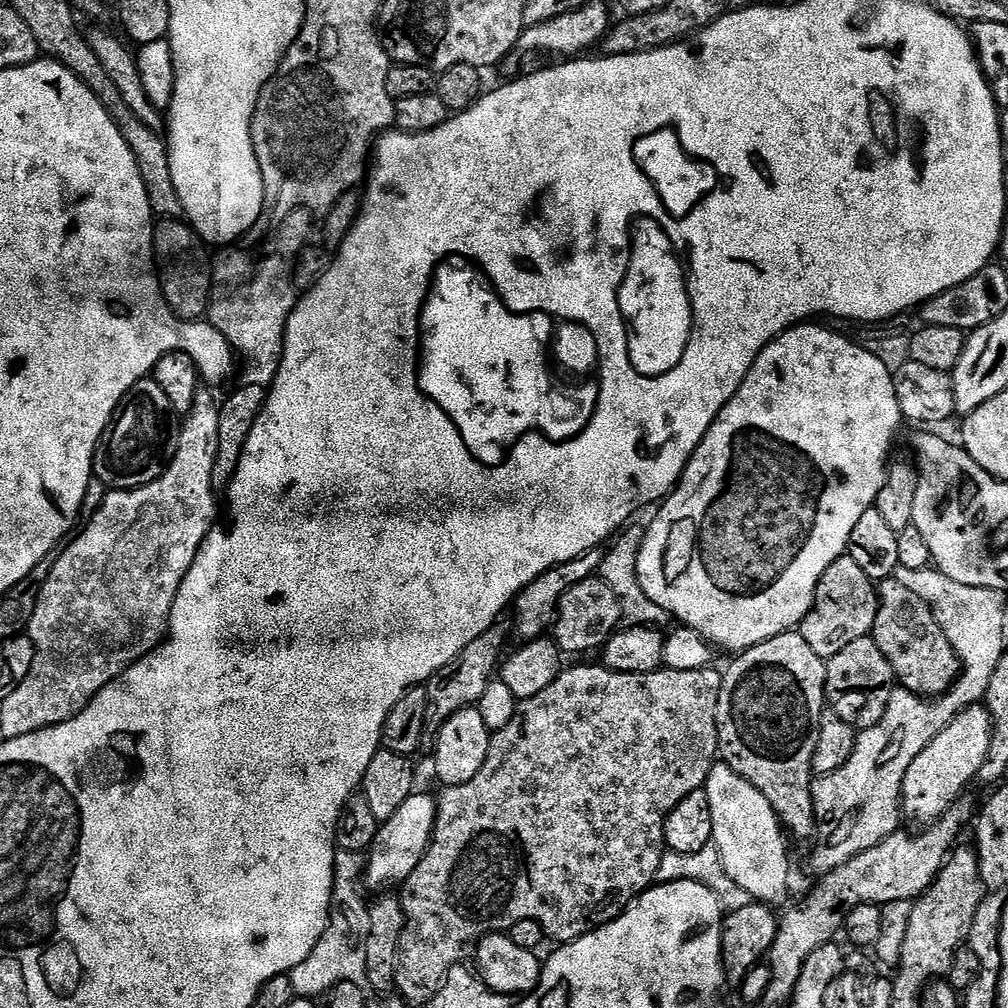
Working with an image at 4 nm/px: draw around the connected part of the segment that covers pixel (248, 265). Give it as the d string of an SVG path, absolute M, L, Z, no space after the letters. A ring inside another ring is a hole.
M307 211L290 212L275 227L269 252L256 258L236 250L222 250L213 259L212 294L206 313L210 324L230 342L238 360L238 376L250 386L267 389L280 369L284 353L284 331L298 299L292 282L292 263L298 257L304 235L308 232Z

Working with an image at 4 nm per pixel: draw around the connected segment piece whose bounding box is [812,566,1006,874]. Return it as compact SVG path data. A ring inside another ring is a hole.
M932 566L922 569L899 567L894 578L902 582L902 586L914 590L914 594L921 596L932 607L932 616L960 659L962 674L935 702L915 696L905 688L895 688L890 694L890 706L886 706L886 714L882 714L882 722L863 729L857 735L850 762L834 770L834 774L821 776L813 783L812 810L816 814L818 839L812 864L820 874L836 869L864 850L878 846L878 842L898 831L902 821L902 786L906 770L910 770L910 762L926 750L928 743L963 708L983 701L990 686L990 677L994 675L999 659L1006 653L1002 636L1005 593L982 586L962 586L962 582L946 578L946 574Z

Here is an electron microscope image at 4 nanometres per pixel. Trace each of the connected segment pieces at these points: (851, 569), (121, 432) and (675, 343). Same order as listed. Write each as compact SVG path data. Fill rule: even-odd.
M845 554L828 567L826 574L822 574L812 608L804 615L798 631L816 654L827 658L838 654L838 650L850 646L850 642L858 638L871 636L879 609L880 593L877 585L859 568L854 558Z
M151 378L138 381L122 398L122 402L118 402L98 442L92 459L93 477L108 490L141 488L158 479L170 456L168 419L173 419L173 416L170 398L166 398L162 386Z
M641 223L632 236L632 249L635 259L629 262L626 280L617 288L630 321L630 362L638 374L662 377L678 366L685 354L693 326L692 303L687 283L680 278L668 242L656 225Z

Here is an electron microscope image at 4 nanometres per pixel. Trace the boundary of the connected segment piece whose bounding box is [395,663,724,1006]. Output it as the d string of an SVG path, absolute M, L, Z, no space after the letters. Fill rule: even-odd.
M596 663L596 664L580 664L580 665L578 665L578 666L577 666L577 668L568 668L568 667L565 667L565 668L564 668L564 669L563 669L563 671L561 671L561 673L560 673L560 676L559 676L559 677L558 677L558 678L554 678L554 682L550 682L550 686L546 686L546 690L542 690L542 694L534 694L534 698L530 698L530 699L529 699L529 700L522 700L522 701L519 701L519 704L518 704L518 707L517 707L517 710L516 710L516 716L515 716L515 718L514 718L514 719L512 719L512 720L511 720L511 721L510 721L510 722L506 722L506 726L502 726L502 730L501 730L501 731L500 731L500 732L493 732L493 733L491 733L491 737L492 737L492 741L491 741L491 742L490 742L490 746L489 746L489 747L488 747L488 753L487 753L487 754L486 754L486 762L482 762L482 770L478 770L478 774L474 774L474 778L470 778L470 782L466 782L466 783L465 783L465 784L449 784L449 785L447 785L447 787L445 787L445 788L444 788L444 789L443 789L443 791L444 791L444 793L442 793L442 794L441 794L441 796L438 796L438 799L437 799L437 800L436 800L436 825L435 825L435 826L434 826L434 830L433 830L433 831L432 831L432 841L431 841L431 842L430 842L430 843L428 843L428 849L427 849L427 850L426 850L426 854L425 854L425 855L424 855L424 857L423 857L423 858L422 858L422 862L421 862L421 863L420 863L420 864L419 864L419 865L418 865L418 866L414 866L414 870L413 870L413 871L412 871L412 872L411 872L411 874L409 874L409 875L408 875L408 876L407 876L407 877L406 877L406 878L405 878L405 879L404 879L404 881L403 881L403 882L402 882L402 887L401 887L401 888L404 888L404 889L402 889L402 890L400 890L400 889L399 889L399 892L398 892L398 895L399 895L399 897L400 897L400 905L401 905L401 906L402 906L402 910L403 910L403 911L404 911L404 933L403 933L403 934L402 934L402 936L401 936L401 938L400 938L400 957L399 957L399 958L398 958L398 970L397 970L397 971L396 971L396 986L395 986L395 991L396 991L396 992L397 992L397 993L399 993L399 995L400 995L400 996L401 996L401 997L403 997L403 999L404 999L404 1000L405 1000L405 1001L407 1001L407 1003L408 1003L408 1004L409 1004L409 1005L412 1005L412 1004L420 1004L420 1006L424 1006L424 1005L427 1005L427 1003L428 1003L428 1001L429 1001L429 1000L432 1000L432 999L433 999L433 998L434 998L434 997L436 997L436 994L437 994L437 992L439 992L439 990L440 990L440 987L442 987L442 986L443 986L443 984L444 984L444 978L445 978L445 976L447 976L447 974L448 974L448 972L449 972L449 971L450 971L450 970L451 970L451 968L455 968L455 967L457 967L457 966L460 966L460 965L463 965L463 964L464 964L464 963L465 963L465 961L464 961L464 959L466 959L466 958L467 958L467 956L468 956L468 959L469 959L469 957L471 957L471 956L472 956L472 955L473 955L473 953L475 953L475 950L476 950L476 946L477 946L477 944L479 944L479 943L480 943L480 940L481 940L481 938L482 938L482 937L484 937L484 936L486 936L486 935L488 935L488 933L490 933L490 932L502 932L502 933L507 933L507 931L508 931L508 928L509 928L509 927L510 927L510 926L514 926L514 922L522 922L522 921L523 921L523 920L536 920L536 921L537 921L537 922L539 922L539 923L540 923L540 925L541 925L541 926L542 926L542 930L543 930L543 931L544 931L544 935L545 935L545 937L547 937L547 939L548 939L548 940L549 940L549 941L551 941L551 940L557 940L557 942L558 942L558 944L557 944L557 945L560 945L560 946L563 946L563 945L566 945L566 944L571 944L571 943L573 943L573 942L579 942L579 941L580 941L580 940L581 940L581 938L583 938L583 936L587 936L587 935L589 935L589 934L592 934L592 933L595 933L595 931L596 931L596 929L598 929L598 928L603 928L603 927L605 927L605 926L608 926L608 925L611 925L611 923L612 923L612 921L613 921L613 920L615 920L615 919L617 919L617 917L619 917L619 915L620 915L620 913L621 913L621 912L623 912L623 911L625 911L625 909L627 909L627 907L628 907L628 905L629 905L629 904L631 904L631 903L633 903L633 902L634 902L634 901L635 901L635 900L637 900L637 899L638 899L638 897L639 897L639 896L642 896L642 895L643 895L643 894L644 894L644 892L645 892L645 890L646 890L646 889L647 889L647 888L650 888L650 887L653 887L653 885L655 885L655 884L656 884L656 883L657 883L657 879L656 879L656 875L657 875L657 874L658 874L658 870L659 870L659 869L660 869L660 863L661 863L661 862L662 862L662 858L663 858L663 857L664 857L664 853L665 853L665 851L666 851L666 845L665 845L665 842L664 842L664 823L665 823L665 822L666 822L666 818L667 818L667 817L668 817L668 815L669 815L669 814L670 814L670 810L674 810L674 806L678 806L678 802L682 802L682 798L686 798L686 794L694 794L694 793L695 793L695 792L699 792L699 791L701 791L701 789L703 789L703 788L704 788L704 787L705 787L705 784L706 784L706 782L707 782L707 776L708 776L708 775L709 775L709 774L710 774L710 772L711 772L711 768L712 768L712 766L713 766L713 764L715 764L715 763L717 763L717 760L718 760L718 749L719 749L719 746L720 746L720 743L719 743L719 742L718 742L718 726L717 726L717 725L716 725L716 715L717 715L717 714L718 714L718 694L719 694L719 693L720 693L720 691L721 691L721 690L722 690L722 682L723 682L723 681L724 681L724 677L723 677L723 675L721 675L721 673L720 673L720 672L719 672L719 671L718 671L718 672L717 672L717 673L716 673L716 672L715 672L715 670L714 670L714 669L715 669L715 667L712 667L712 666L709 666L709 667L707 667L707 668L699 668L699 669L698 669L698 670L674 670L674 669L673 669L673 668L666 668L666 667L663 667L663 666L662 666L662 667L660 667L660 668L659 668L659 670L657 670L657 672L647 672L647 673L646 673L646 674L626 674L626 673L625 673L625 672L615 672L615 671L614 671L614 670L610 670L610 669L609 669L609 668L606 668L606 667L603 667L603 666L601 666L601 665L600 665L600 664L599 664L599 663Z

